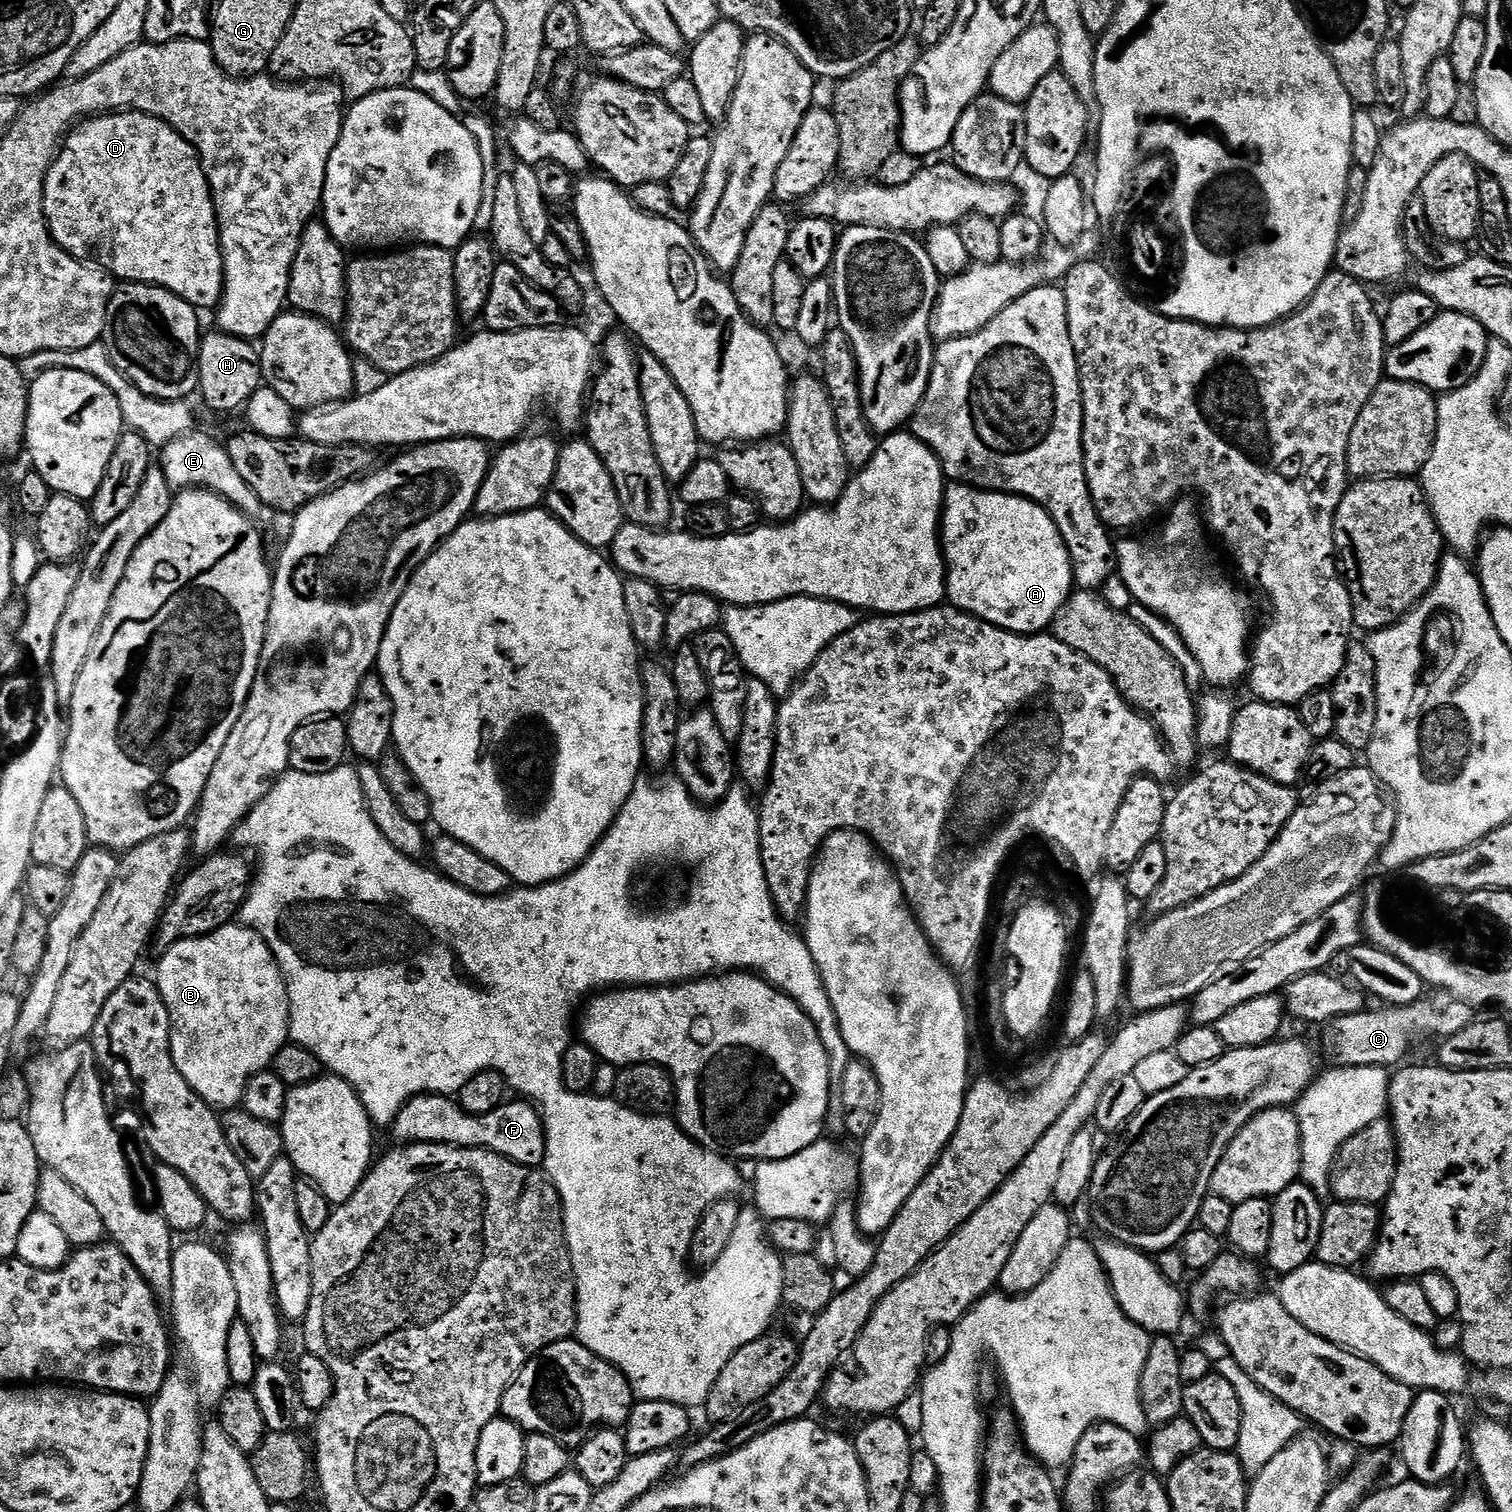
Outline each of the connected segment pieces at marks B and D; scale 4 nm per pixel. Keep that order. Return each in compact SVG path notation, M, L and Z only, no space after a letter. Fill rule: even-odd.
M239 922L224 925L223 928L215 928L210 934L199 936L193 940L180 940L174 946L170 946L159 957L160 965L156 968L154 983L166 1010L170 1014L170 1050L174 1058L174 1066L182 1078L196 1093L202 1097L212 1108L217 1110L232 1110L244 1099L244 1091L250 1082L259 1072L267 1072L272 1067L272 1059L282 1050L284 1045L289 1043L288 1022L292 1018L292 1003L288 997L288 984L284 981L282 970L264 939L252 928L246 928Z
M121 110L111 114L96 114L83 122L77 123L62 141L56 158L48 167L44 179L44 217L48 223L48 232L56 240L58 246L81 262L97 260L105 273L111 274L117 281L133 284L155 284L157 288L165 288L176 296L187 298L192 307L215 309L220 303L222 285L224 283L224 255L220 253L220 229L216 219L216 203L212 201L212 188L200 164L200 156L186 138L179 136L164 120L148 116L144 112Z

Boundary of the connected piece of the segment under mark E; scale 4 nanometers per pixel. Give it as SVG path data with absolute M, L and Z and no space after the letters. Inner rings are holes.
M193 430L164 445L158 456L158 467L164 471L166 482L173 490L204 488L208 492L217 492L219 496L226 498L249 518L256 518L256 515L262 512L260 499L250 490L250 486L246 486L242 474L234 470L234 462L230 462L227 447L221 441L219 444L218 441L211 440L204 432Z

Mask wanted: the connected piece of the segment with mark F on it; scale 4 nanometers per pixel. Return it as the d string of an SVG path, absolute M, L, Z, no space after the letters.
M435 1094L416 1096L404 1105L396 1120L390 1125L390 1132L405 1144L453 1144L456 1148L489 1148L507 1160L513 1160L527 1168L539 1169L546 1154L544 1121L539 1111L523 1098L509 1099L498 1110L490 1114L475 1116L461 1110L455 1099Z

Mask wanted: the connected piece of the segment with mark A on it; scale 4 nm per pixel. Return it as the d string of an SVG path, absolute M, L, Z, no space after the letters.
M949 483L944 489L942 551L946 565L946 596L951 607L967 612L969 616L977 616L978 619L985 620L987 624L1005 628L1007 632L1017 632L1020 636L1034 636L1051 629L1060 609L1063 608L1068 597L1073 595L1074 592L1072 560L1068 557L1068 548L1064 545L1058 526L1052 521L1050 514L1041 504L1035 504L1024 496L1014 496L1010 492L989 492L982 488L973 488L970 484Z

